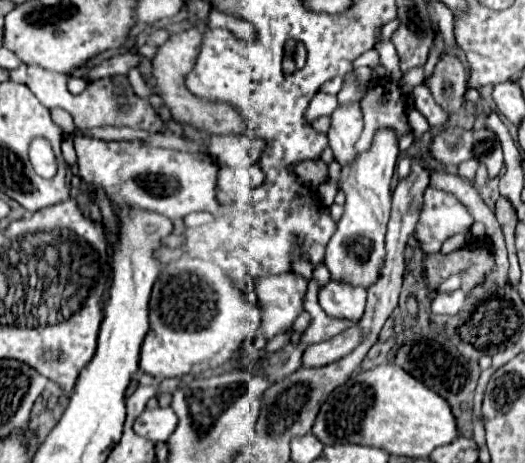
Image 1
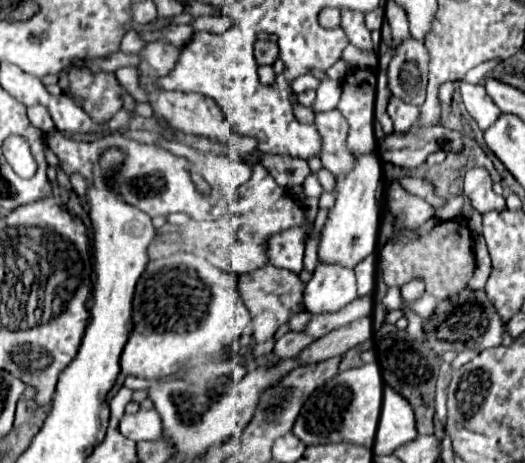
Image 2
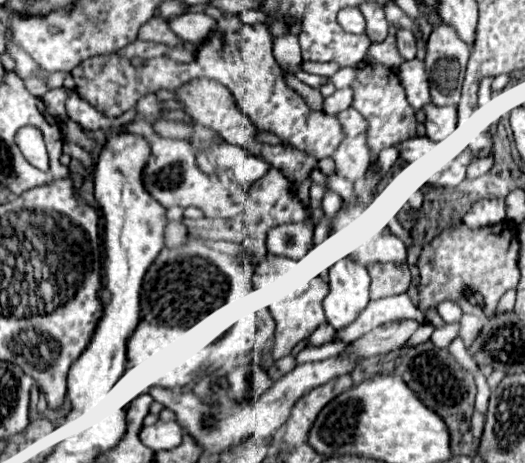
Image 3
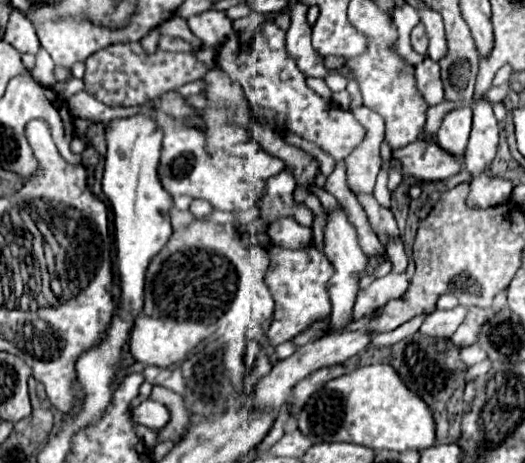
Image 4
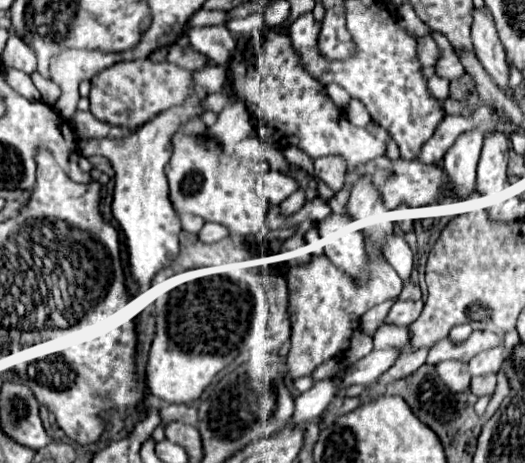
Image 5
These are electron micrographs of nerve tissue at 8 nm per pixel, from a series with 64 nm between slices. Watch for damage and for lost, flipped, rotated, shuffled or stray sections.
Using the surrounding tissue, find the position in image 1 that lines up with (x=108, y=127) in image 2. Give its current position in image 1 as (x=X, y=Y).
(x=128, y=126)

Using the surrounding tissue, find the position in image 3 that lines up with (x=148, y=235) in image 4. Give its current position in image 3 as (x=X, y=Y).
(x=141, y=241)

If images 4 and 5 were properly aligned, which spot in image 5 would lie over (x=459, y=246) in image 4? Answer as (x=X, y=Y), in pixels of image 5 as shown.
(x=472, y=271)

